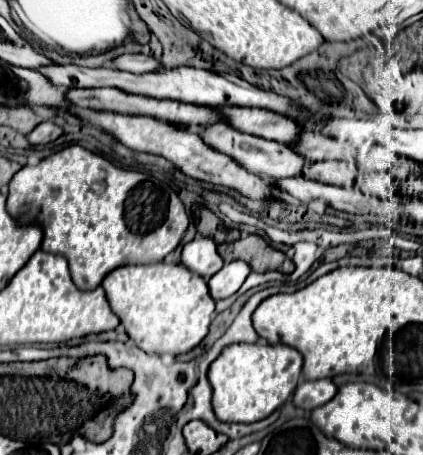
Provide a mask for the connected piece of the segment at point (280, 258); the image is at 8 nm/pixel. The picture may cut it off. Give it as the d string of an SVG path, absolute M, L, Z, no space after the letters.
M250 234L246 238L240 238L232 244L224 244L224 260L244 260L252 266L256 272L268 272L268 270L280 270L284 274L294 272L294 262L280 250L274 250L264 242L264 238Z

